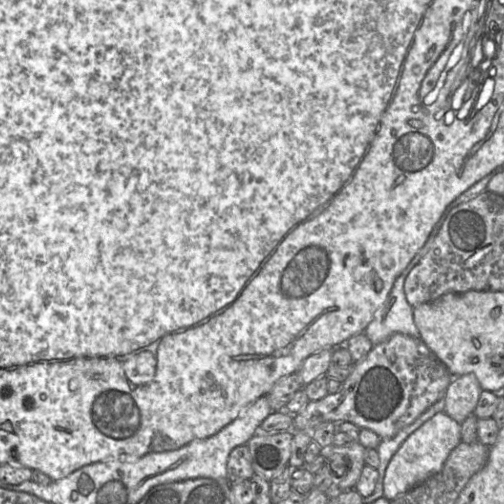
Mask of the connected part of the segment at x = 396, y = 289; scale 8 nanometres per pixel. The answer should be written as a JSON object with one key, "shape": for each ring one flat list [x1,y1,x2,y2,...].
{"shape":[[404,270,398,276,386,301,366,327,365,334,373,345,385,341,395,333,420,339,420,332,413,319,413,307,408,303,404,291,404,283,410,271]]}

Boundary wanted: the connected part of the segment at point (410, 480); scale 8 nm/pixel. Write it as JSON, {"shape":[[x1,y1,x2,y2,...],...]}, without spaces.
{"shape":[[439,412,413,432,390,460,384,475,383,496,392,501,440,472,451,451,461,442,461,424]]}

